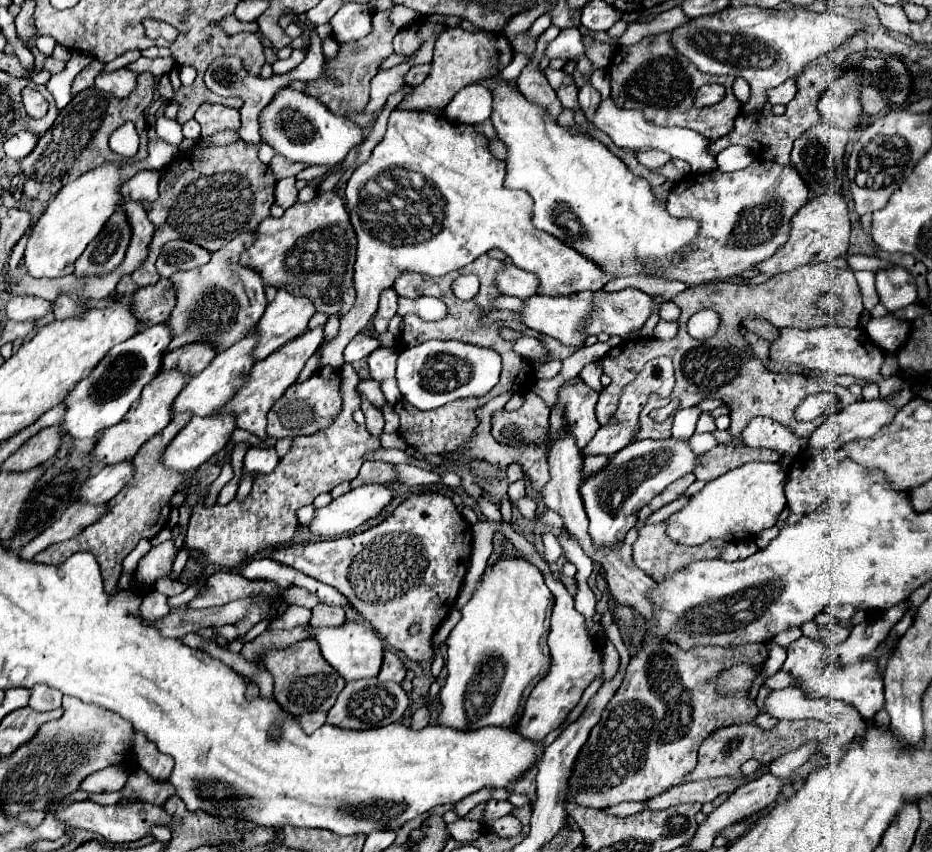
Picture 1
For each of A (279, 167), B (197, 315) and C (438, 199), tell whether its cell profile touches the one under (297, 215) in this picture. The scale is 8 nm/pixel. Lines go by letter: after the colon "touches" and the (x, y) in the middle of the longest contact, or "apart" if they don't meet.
A: apart
B: touches (248, 265)
C: touches (355, 258)

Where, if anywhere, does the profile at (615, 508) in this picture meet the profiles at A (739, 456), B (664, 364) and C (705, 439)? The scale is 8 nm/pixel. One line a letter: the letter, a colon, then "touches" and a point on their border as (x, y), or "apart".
A: touches (694, 463)
B: touches (621, 448)
C: touches (691, 448)

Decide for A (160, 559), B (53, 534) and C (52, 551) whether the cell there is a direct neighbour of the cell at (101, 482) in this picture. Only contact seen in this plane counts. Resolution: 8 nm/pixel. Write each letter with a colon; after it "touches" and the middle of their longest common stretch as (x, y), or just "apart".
A: apart
B: touches (92, 503)
C: touches (127, 482)

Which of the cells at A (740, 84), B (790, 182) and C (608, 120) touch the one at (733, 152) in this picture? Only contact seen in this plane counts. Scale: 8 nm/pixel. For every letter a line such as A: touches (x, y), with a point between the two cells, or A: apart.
A: apart
B: touches (736, 169)
C: touches (716, 161)

